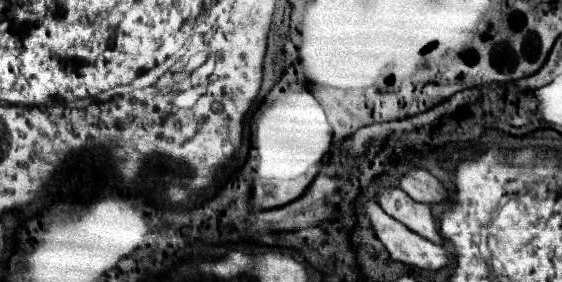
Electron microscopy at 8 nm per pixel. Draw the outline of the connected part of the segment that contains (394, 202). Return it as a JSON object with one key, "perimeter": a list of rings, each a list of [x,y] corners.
{"perimeter":[[[388,186],[378,192],[378,204],[386,210],[392,218],[400,220],[404,226],[414,230],[416,234],[424,236],[434,244],[442,244],[442,236],[436,230],[432,212],[428,204],[414,202],[404,190]]]}

